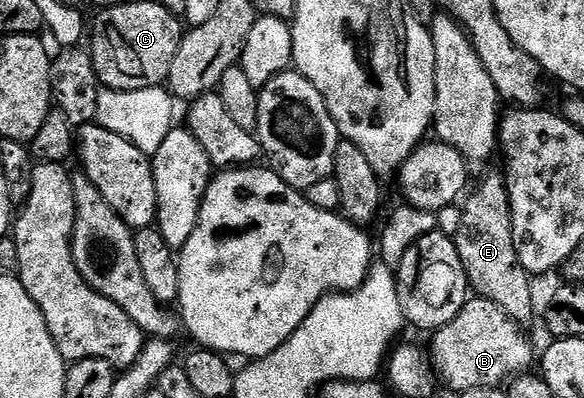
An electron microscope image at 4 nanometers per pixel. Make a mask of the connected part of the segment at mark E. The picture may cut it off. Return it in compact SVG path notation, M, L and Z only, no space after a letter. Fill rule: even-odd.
M505 173L486 174L478 187L469 191L462 215L458 218L458 231L452 237L456 252L464 264L469 289L479 298L496 303L519 326L529 327L534 318L534 286L532 276L516 256L516 240L512 240L512 204L508 196Z

